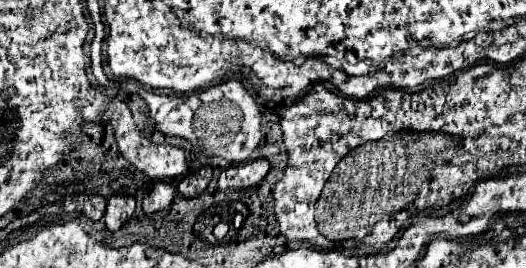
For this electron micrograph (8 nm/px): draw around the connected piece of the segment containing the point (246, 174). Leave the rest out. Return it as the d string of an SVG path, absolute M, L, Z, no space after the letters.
M257 159L237 171L237 177L227 177L221 183L225 185L223 189L237 189L237 187L251 187L257 185L265 175L269 173L269 161L267 159Z

